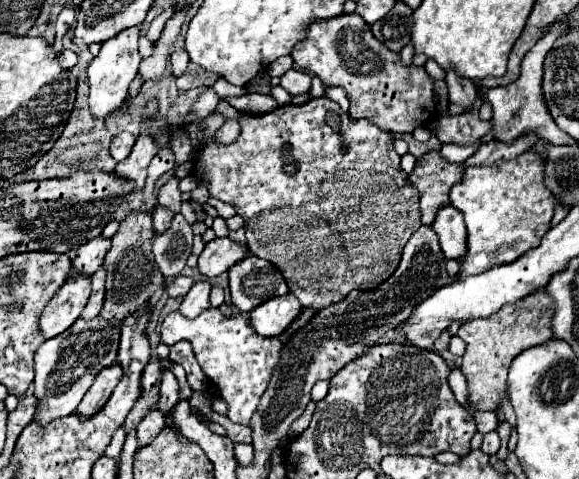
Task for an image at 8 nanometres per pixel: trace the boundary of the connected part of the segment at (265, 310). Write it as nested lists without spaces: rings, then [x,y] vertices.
[[[289,292],[255,306],[255,310],[249,310],[249,322],[261,336],[279,336],[301,312],[301,308],[299,300]]]

